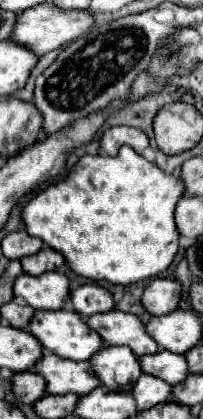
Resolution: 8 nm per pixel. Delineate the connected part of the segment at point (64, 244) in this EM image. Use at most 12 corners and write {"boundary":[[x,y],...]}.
{"boundary":[[122,146],[20,212],[78,276],[132,284],[178,252],[182,182]]}

